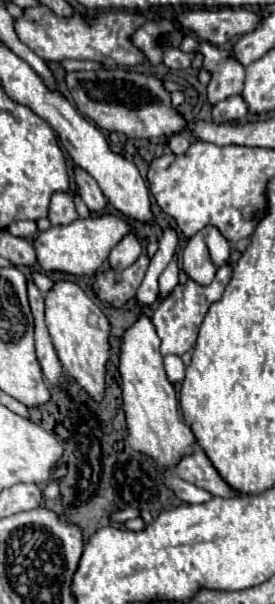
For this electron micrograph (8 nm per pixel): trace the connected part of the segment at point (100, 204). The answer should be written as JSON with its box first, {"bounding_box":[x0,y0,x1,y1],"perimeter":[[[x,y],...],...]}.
{"bounding_box":[74,168,108,214],"perimeter":[[[74,168],[74,180],[76,180],[76,186],[78,186],[80,196],[82,196],[82,200],[86,202],[86,206],[88,206],[94,214],[104,214],[108,202],[106,202],[102,190],[98,188],[96,180],[94,180],[88,172],[84,172],[82,168]]]}

